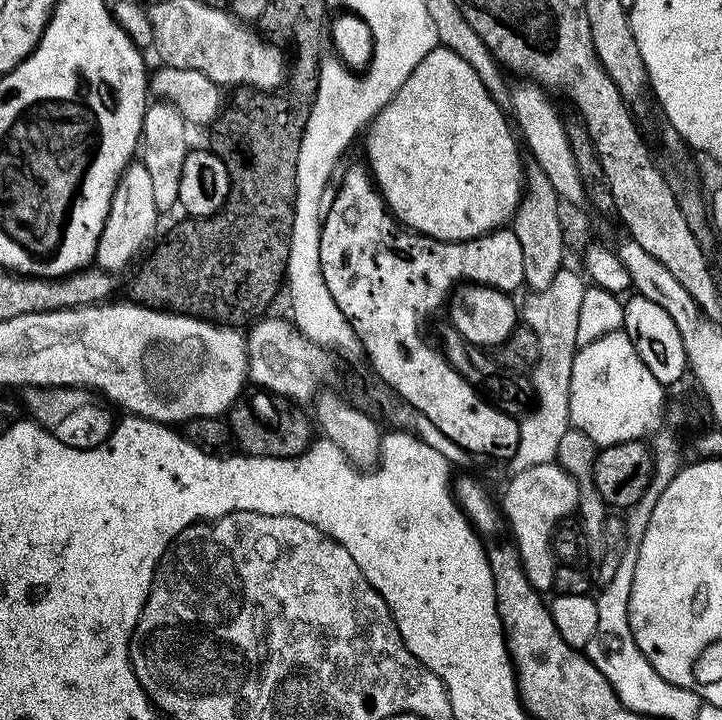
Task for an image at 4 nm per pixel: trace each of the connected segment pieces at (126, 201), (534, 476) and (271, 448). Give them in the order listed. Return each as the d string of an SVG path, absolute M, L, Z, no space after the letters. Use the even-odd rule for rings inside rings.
M143 162L128 164L118 178L118 186L110 202L110 214L98 238L95 263L105 270L126 267L144 247L149 247L148 239L156 232L156 216L158 217L158 209L154 202L150 173L146 171Z
M553 462L532 466L528 470L513 475L502 499L502 511L505 521L510 525L511 539L520 551L520 561L526 570L526 578L541 594L547 593L555 582L558 561L553 553L553 537L558 525L568 515L577 511L580 503L580 488L570 478L566 469Z
M267 390L245 391L241 399L235 400L226 413L232 439L245 456L266 458L290 458L300 456L313 443L314 424L303 412L299 403Z

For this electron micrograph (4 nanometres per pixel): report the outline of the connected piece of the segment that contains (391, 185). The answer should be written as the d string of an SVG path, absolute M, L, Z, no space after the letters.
M437 46L434 50L430 50L430 54L426 54L426 58L422 58L422 62L418 62L418 66L414 66L410 78L402 82L402 90L398 90L398 94L394 94L394 98L386 102L386 106L372 119L372 123L366 129L366 136L368 135L367 167L371 171L373 180L376 181L385 204L388 205L389 212L405 229L418 232L421 236L433 236L435 240L473 240L475 236L484 236L487 232L503 229L511 221L516 215L516 207L520 205L526 187L526 164L520 161L522 144L509 117L508 120L504 117L504 111L502 105L488 93L486 86L482 86L482 78L474 74L470 62L458 58L454 50Z

